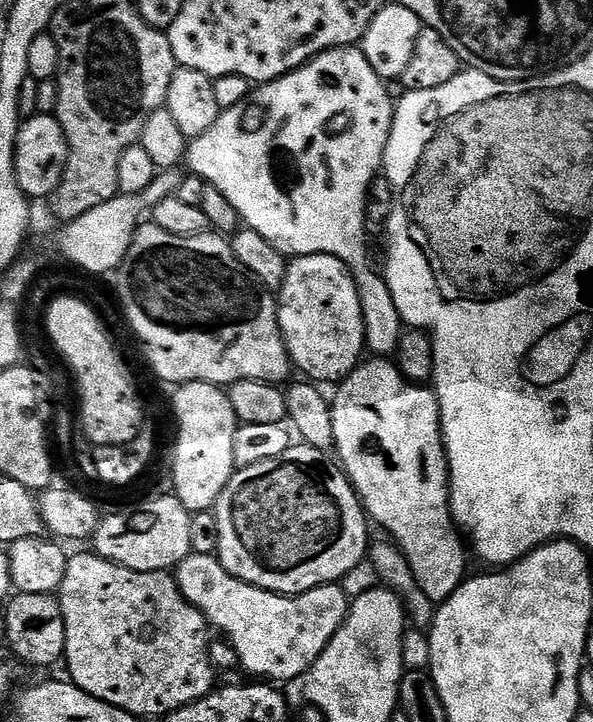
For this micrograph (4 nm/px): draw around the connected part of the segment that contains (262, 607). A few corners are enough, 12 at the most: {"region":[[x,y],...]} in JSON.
{"region":[[185,557],[184,597],[252,675],[301,676],[344,624],[339,583],[283,596]]}

